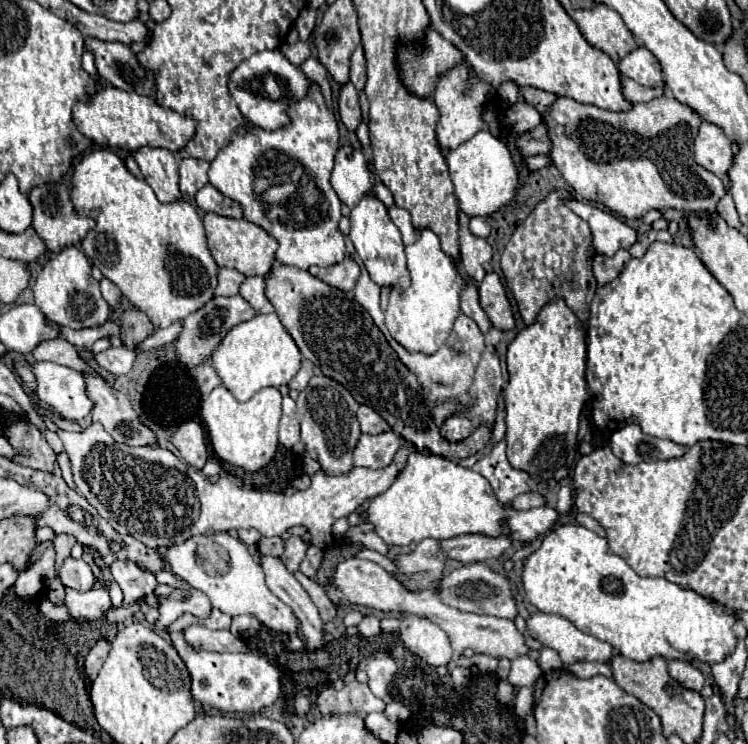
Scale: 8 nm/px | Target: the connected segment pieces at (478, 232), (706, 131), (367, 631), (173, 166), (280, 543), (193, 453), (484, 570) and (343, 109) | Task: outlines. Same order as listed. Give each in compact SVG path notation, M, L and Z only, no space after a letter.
M472 218L472 220L470 220L470 232L472 232L474 236L488 238L488 234L490 234L490 222L484 220L484 218Z
M702 122L694 140L696 162L716 176L724 176L732 166L732 156L732 144L724 132L712 122Z
M364 614L362 622L358 624L358 630L362 636L376 636L380 632L380 620L372 614Z
M144 146L136 150L134 160L138 162L146 182L154 190L156 198L164 204L182 200L180 188L178 188L178 164L174 160L174 154L166 148L150 148Z
M274 536L274 538L262 538L260 542L260 552L270 554L270 556L282 556L282 550L286 546L286 540Z
M184 422L172 436L172 444L178 448L178 452L190 466L204 466L208 458L208 446L204 440L204 428L198 422Z
M482 562L466 564L466 566L454 570L452 574L448 574L446 578L442 578L440 600L444 600L444 604L448 604L448 606L452 606L460 612L490 614L490 616L500 616L500 618L514 620L518 616L518 606L516 606L516 598L514 598L514 592L510 588L510 584L512 582L510 582L508 576L490 570Z
M346 82L342 86L338 104L340 104L340 118L342 118L344 126L350 132L354 132L362 122L362 112L360 112L360 104L358 104L358 90L354 88L352 82Z

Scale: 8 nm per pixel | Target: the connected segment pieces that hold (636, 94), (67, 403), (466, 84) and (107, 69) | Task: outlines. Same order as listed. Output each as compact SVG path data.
M624 74L620 78L622 78L622 94L632 104L636 104L636 102L648 102L648 100L654 100L654 98L658 98L658 96L664 94L662 88L644 88L644 86L636 84L634 80L626 78Z
M32 362L38 382L38 400L68 420L84 420L94 408L86 394L86 378L72 368L54 362Z
M466 64L452 68L448 74L444 74L438 80L434 104L438 106L438 112L440 112L440 120L436 126L436 138L438 138L442 152L458 148L466 140L470 140L476 132L486 128L486 122L482 120L482 106L488 98L494 96L494 92L496 92L496 88L492 88L490 84L484 84L476 76L468 78L468 66Z
M86 38L86 50L94 54L96 70L100 78L106 80L106 84L124 92L154 96L156 72L144 68L130 46Z

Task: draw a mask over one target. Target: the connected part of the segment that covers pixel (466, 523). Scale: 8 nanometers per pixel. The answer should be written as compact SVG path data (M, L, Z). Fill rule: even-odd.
M418 452L408 458L408 466L394 484L370 502L368 514L376 534L388 546L412 546L424 538L444 540L460 534L484 534L492 538L506 534L512 542L530 542L546 534L558 518L558 512L548 506L516 510L512 504L500 504L488 480L478 472L462 468L444 456Z

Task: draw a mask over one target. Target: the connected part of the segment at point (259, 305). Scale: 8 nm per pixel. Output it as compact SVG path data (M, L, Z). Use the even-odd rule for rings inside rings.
M260 276L246 278L244 284L240 286L240 296L254 308L254 312L268 314L274 310L270 300L264 296L264 278L260 278Z

